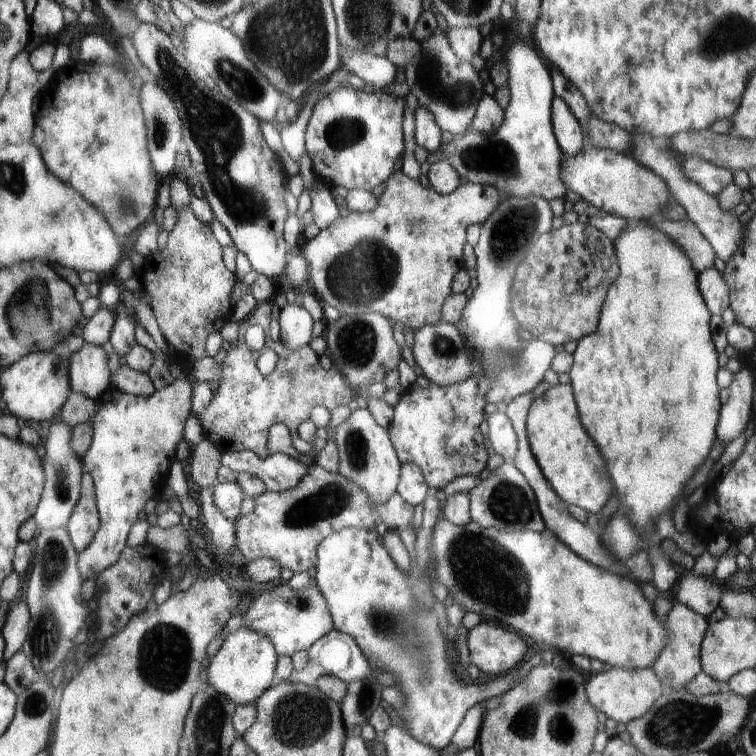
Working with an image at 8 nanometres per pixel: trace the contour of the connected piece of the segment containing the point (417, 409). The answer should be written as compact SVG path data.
M474 375L447 387L436 383L429 383L427 388L415 385L405 390L400 401L393 407L394 416L389 431L399 459L405 463L416 463L422 469L428 486L435 486L441 491L456 476L478 476L486 468L488 454L478 424L484 420L484 396L492 386L488 375Z

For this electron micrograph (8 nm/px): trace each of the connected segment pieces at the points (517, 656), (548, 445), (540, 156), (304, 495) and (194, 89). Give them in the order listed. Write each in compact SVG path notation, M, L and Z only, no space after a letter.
M483 621L468 632L468 650L470 662L476 668L484 674L498 676L518 666L524 660L528 646L516 631Z
M559 383L533 400L527 414L527 435L534 458L556 494L589 514L598 514L610 500L610 478L600 450L578 422L580 416L572 386Z
M518 38L506 39L503 60L509 70L509 103L506 116L498 130L489 137L466 133L444 144L444 158L456 169L463 181L492 185L506 197L544 197L546 200L568 198L567 182L563 179L565 154L560 148L552 124L554 103L553 80L548 68L536 52L535 44L525 45Z
M314 463L308 468L306 476L294 488L284 492L267 490L255 498L254 510L250 514L241 515L235 522L235 551L243 556L245 562L269 558L278 562L282 568L288 568L293 574L306 572L318 566L319 544L328 535L346 527L369 529L381 522L384 522L389 530L400 533L404 528L411 526L414 507L408 504L403 496L398 495L398 492L388 502L377 507L372 504L363 488L349 481L343 474L330 472Z
M142 23L133 36L133 44L150 76L164 86L165 91L170 93L180 109L185 147L191 155L192 168L196 177L201 180L205 198L211 206L214 218L226 228L233 244L246 255L258 274L271 280L280 277L284 268L287 268L286 241L282 230L286 222L285 188L288 175L280 160L276 158L277 154L274 154L264 142L260 122L243 105L228 100L217 87L209 88L202 78L198 78L188 58L172 42L170 33L162 30L158 23Z

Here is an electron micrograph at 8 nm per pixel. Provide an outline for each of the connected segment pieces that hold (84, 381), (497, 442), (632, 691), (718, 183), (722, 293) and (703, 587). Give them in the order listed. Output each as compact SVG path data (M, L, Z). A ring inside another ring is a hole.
M86 343L86 346L71 358L71 381L73 390L91 396L99 401L101 396L113 386L113 372L110 369L108 352L100 345Z
M502 409L488 415L488 438L495 452L512 463L519 451L519 440L513 424Z
M610 668L602 674L591 675L587 684L587 693L591 703L595 705L607 718L617 723L628 723L646 714L659 696L664 693L664 686L659 676L652 668L646 670L624 670L624 668Z
M698 157L687 158L682 168L684 174L699 184L706 192L717 197L720 191L733 182L734 173L727 168L712 164Z
M715 268L699 273L699 291L714 315L721 315L730 306L730 292L723 273Z
M689 573L678 582L672 595L674 600L708 618L720 606L721 583L714 576L696 577Z

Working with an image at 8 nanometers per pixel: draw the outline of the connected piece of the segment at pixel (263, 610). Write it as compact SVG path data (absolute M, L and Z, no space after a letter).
M286 582L253 599L239 623L270 638L278 656L289 657L301 650L307 651L319 638L334 629L330 606L318 587L310 586L298 592Z

